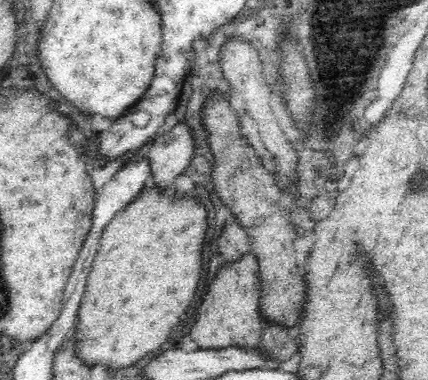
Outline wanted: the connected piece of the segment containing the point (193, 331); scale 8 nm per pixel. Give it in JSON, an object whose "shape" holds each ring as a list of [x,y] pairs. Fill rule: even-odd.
{"shape":[[[236,222],[225,224],[217,245],[218,255],[222,256],[224,265],[200,304],[196,322],[189,329],[190,336],[198,349],[222,350],[234,347],[242,351],[256,350],[261,341],[263,324],[258,314],[262,283],[258,276],[256,255],[246,231]]]}

